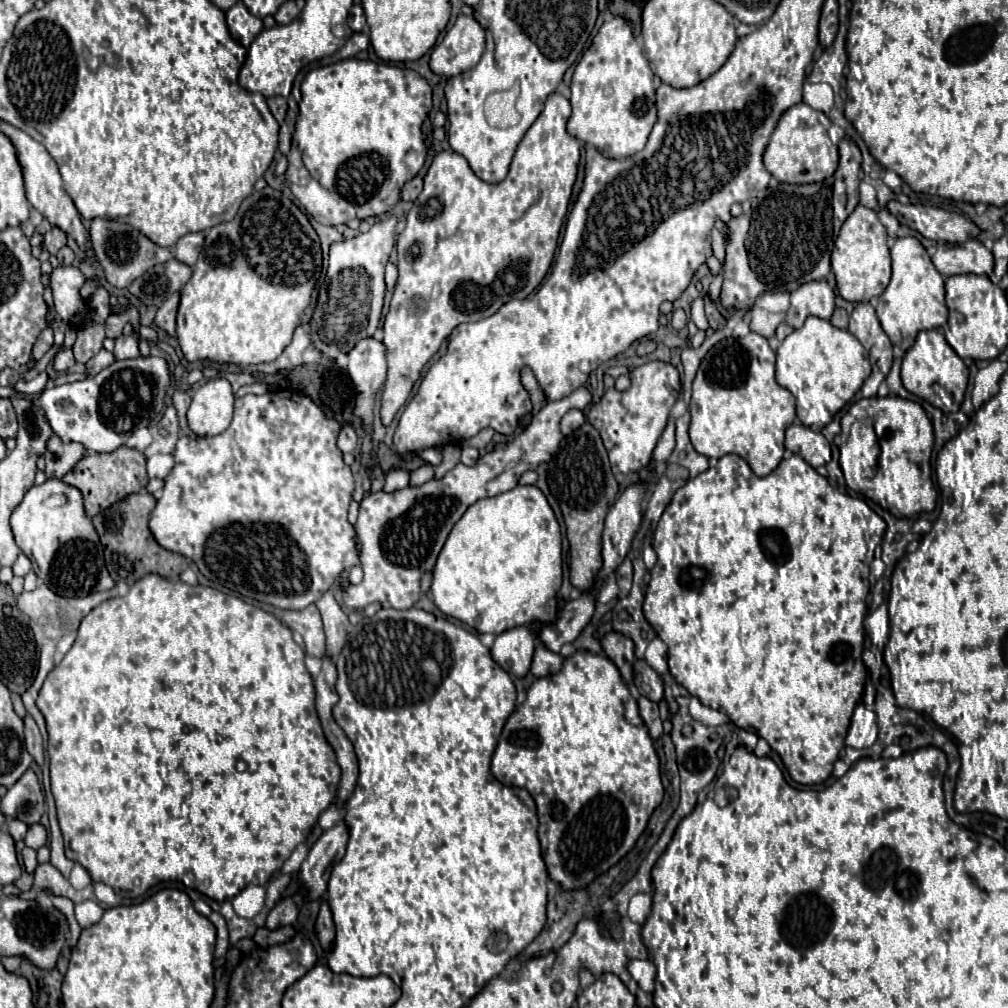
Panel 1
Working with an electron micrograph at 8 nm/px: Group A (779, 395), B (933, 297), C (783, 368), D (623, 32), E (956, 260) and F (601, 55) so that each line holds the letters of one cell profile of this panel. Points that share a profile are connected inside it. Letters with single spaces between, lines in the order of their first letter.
A
B
C
D F
E

